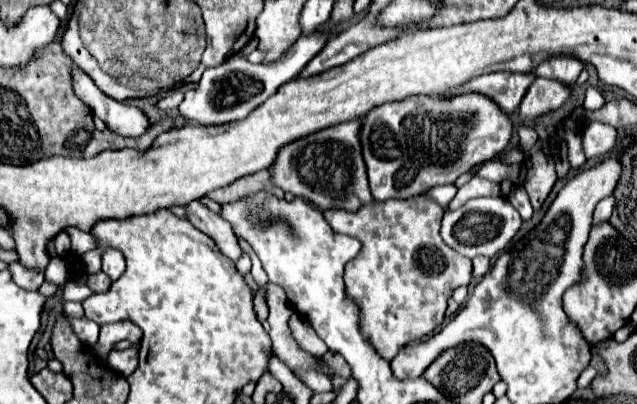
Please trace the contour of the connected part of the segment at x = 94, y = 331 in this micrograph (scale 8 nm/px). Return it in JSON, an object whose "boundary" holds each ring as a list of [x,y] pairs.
{"boundary":[[[66,315],[66,321],[70,323],[74,335],[80,339],[82,345],[92,347],[92,345],[96,343],[96,339],[98,339],[98,329],[100,329],[100,327],[98,327],[96,323],[92,323],[92,319],[86,319],[86,315],[80,317],[80,319],[70,319],[70,317]]]}

